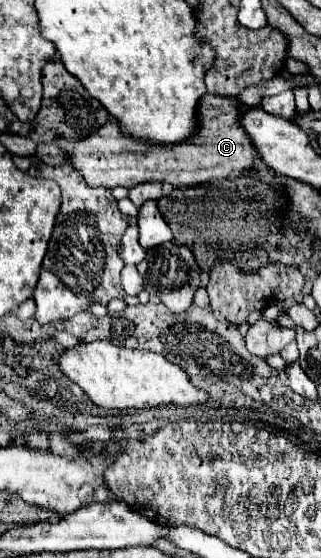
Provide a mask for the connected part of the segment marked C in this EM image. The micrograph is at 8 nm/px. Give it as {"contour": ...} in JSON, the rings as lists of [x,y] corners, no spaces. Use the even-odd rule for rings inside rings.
{"contour":[[[205,93],[199,101],[199,121],[201,129],[193,139],[187,139],[181,145],[157,147],[141,143],[133,137],[125,137],[119,131],[115,119],[107,121],[105,127],[99,127],[89,139],[81,143],[57,143],[65,155],[69,155],[69,165],[81,171],[89,187],[133,187],[145,181],[167,181],[175,187],[189,187],[205,181],[219,181],[233,171],[243,171],[253,167],[253,161],[259,157],[253,141],[241,127],[243,109],[235,99],[219,97]]]}

